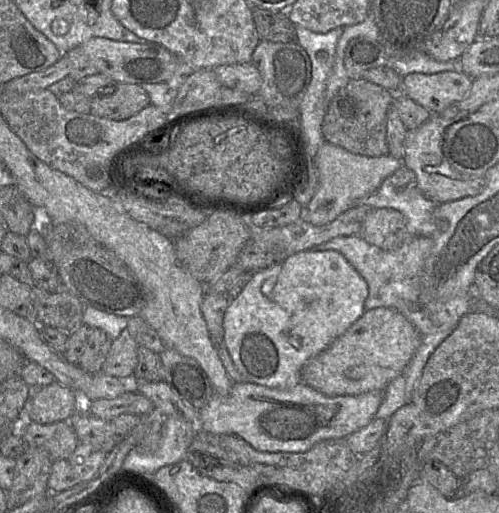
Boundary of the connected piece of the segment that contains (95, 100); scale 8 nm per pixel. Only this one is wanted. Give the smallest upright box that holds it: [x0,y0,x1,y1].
[89,84,150,120]

